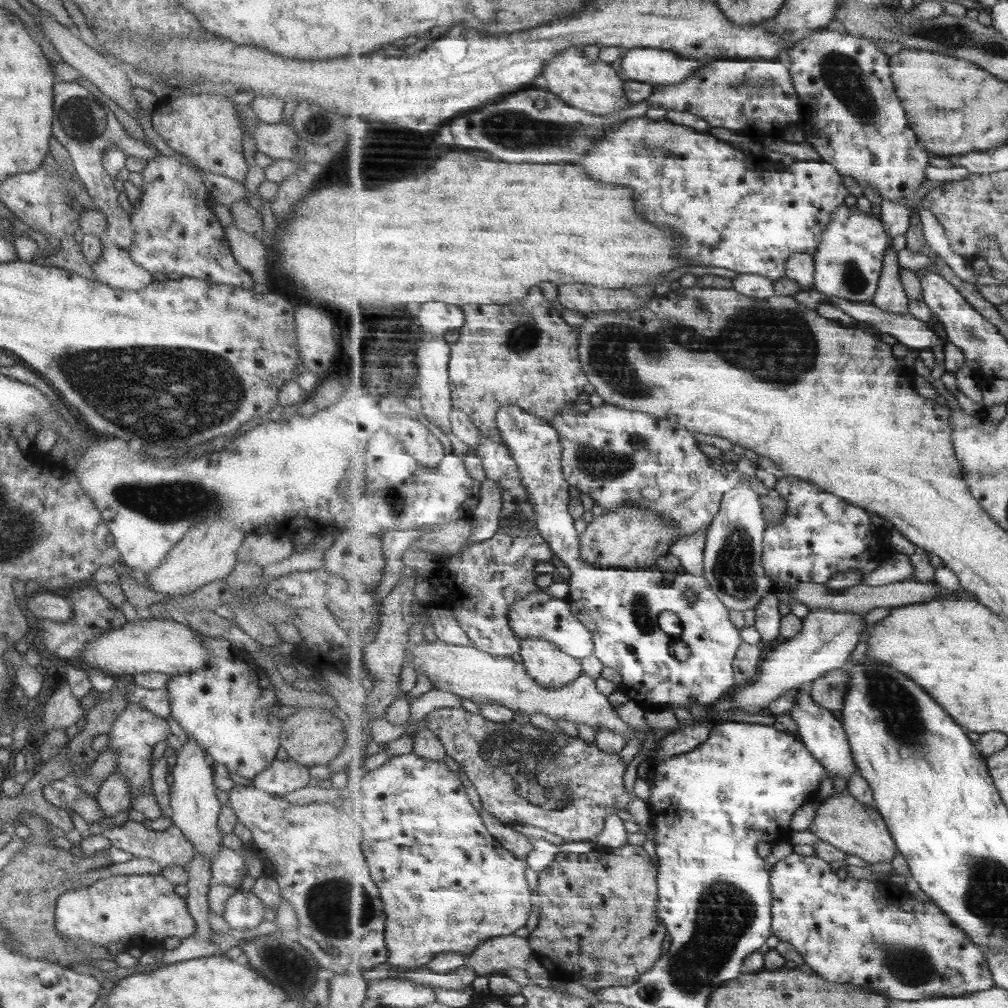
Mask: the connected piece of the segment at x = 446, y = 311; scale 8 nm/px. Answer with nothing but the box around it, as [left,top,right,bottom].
[420,302,467,338]

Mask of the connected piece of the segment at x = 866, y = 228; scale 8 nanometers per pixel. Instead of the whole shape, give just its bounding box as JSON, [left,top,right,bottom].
[816,205,890,303]

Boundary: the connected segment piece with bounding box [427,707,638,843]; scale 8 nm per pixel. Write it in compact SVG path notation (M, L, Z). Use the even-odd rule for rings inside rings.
M464 707L440 708L427 716L429 728L440 737L447 751L464 768L481 797L483 806L507 825L512 822L532 824L561 836L566 843L596 840L607 828L609 816L628 810L638 799L626 788L628 764L620 753L604 752L598 743L586 742L570 734L552 734L531 722L492 722Z

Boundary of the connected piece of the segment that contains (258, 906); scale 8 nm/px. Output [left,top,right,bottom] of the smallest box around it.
[223,889,265,935]

